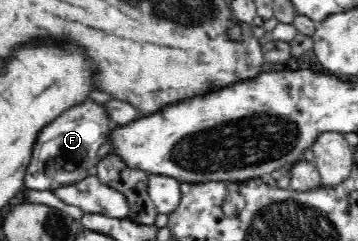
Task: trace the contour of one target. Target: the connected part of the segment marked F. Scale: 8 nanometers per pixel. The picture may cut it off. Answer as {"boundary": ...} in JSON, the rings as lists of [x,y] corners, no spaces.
{"boundary":[[[85,100],[66,108],[37,133],[24,176],[24,186],[31,190],[52,191],[94,174],[97,152],[113,127],[102,105],[95,101]]]}

